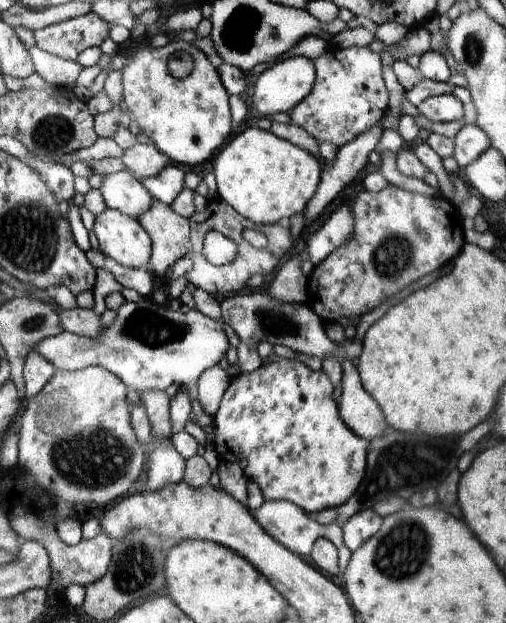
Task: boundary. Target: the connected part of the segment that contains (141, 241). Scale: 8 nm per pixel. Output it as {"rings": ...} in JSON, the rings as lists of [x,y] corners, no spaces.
{"rings":[[[107,208],[95,217],[93,230],[104,255],[127,268],[146,268],[152,253],[151,239],[138,220]]]}

